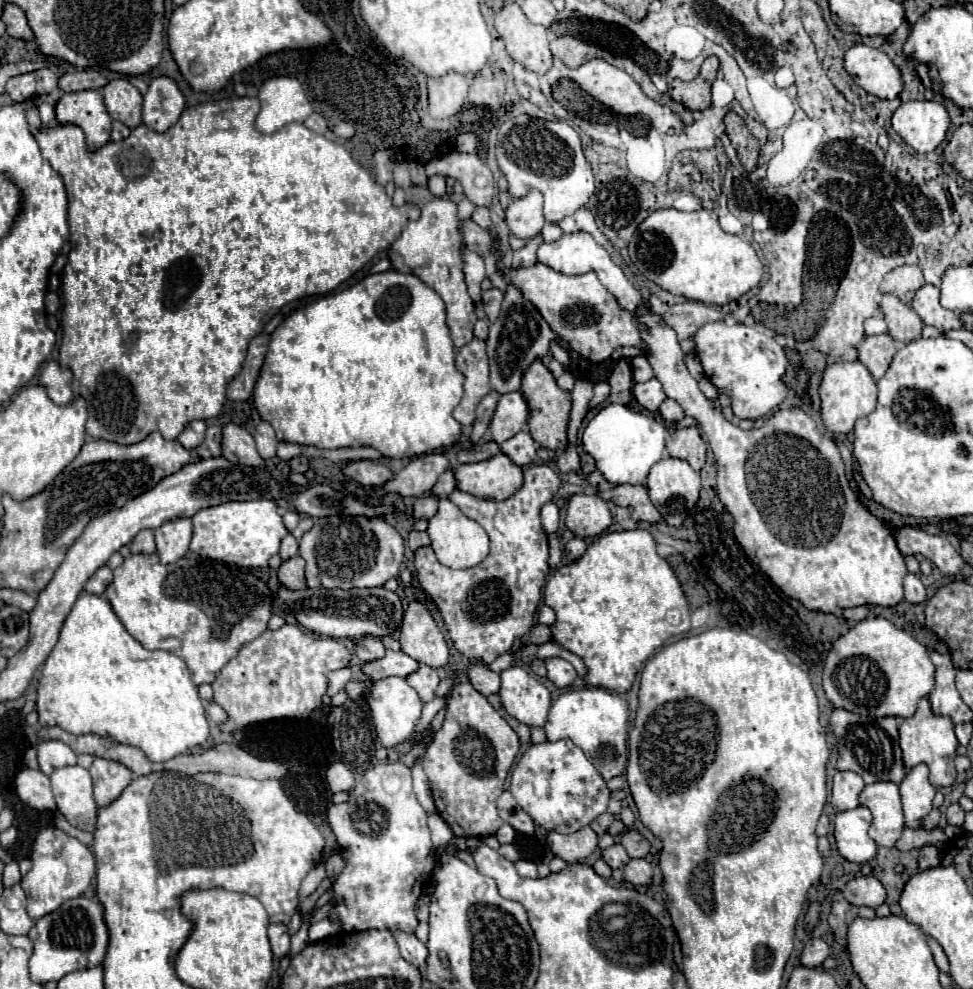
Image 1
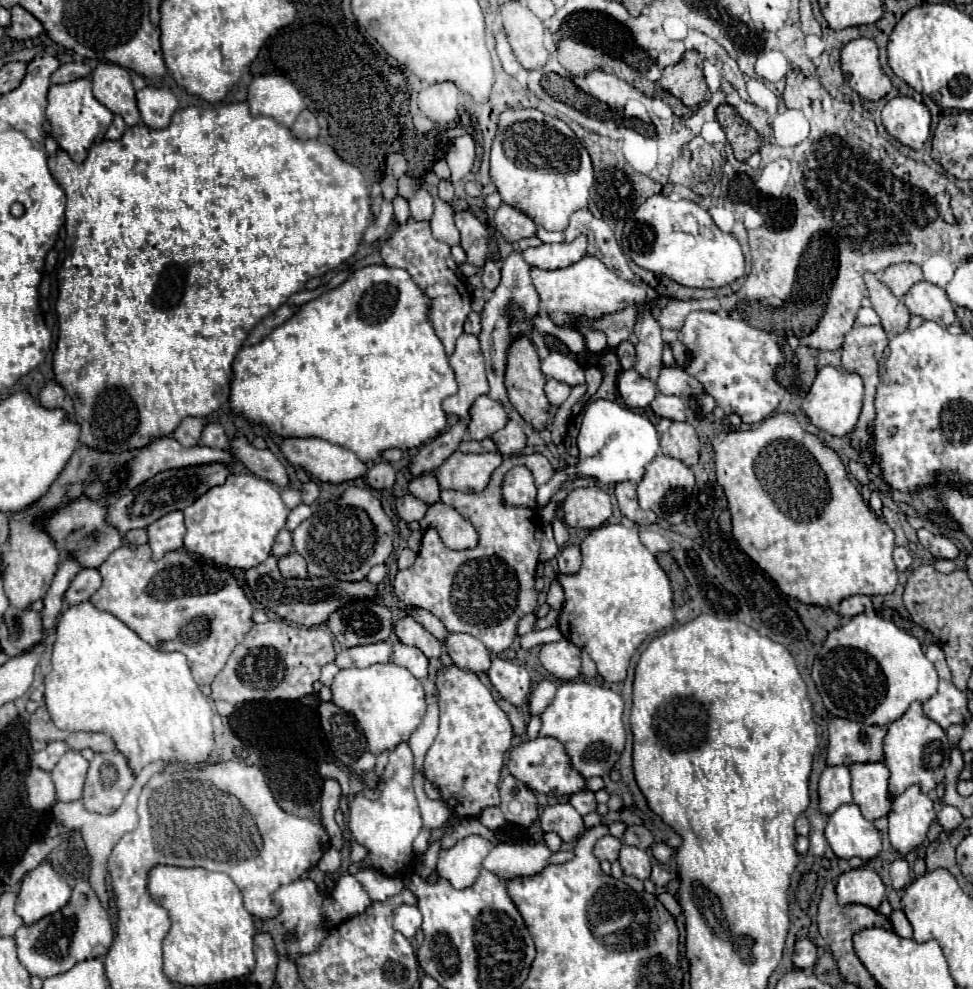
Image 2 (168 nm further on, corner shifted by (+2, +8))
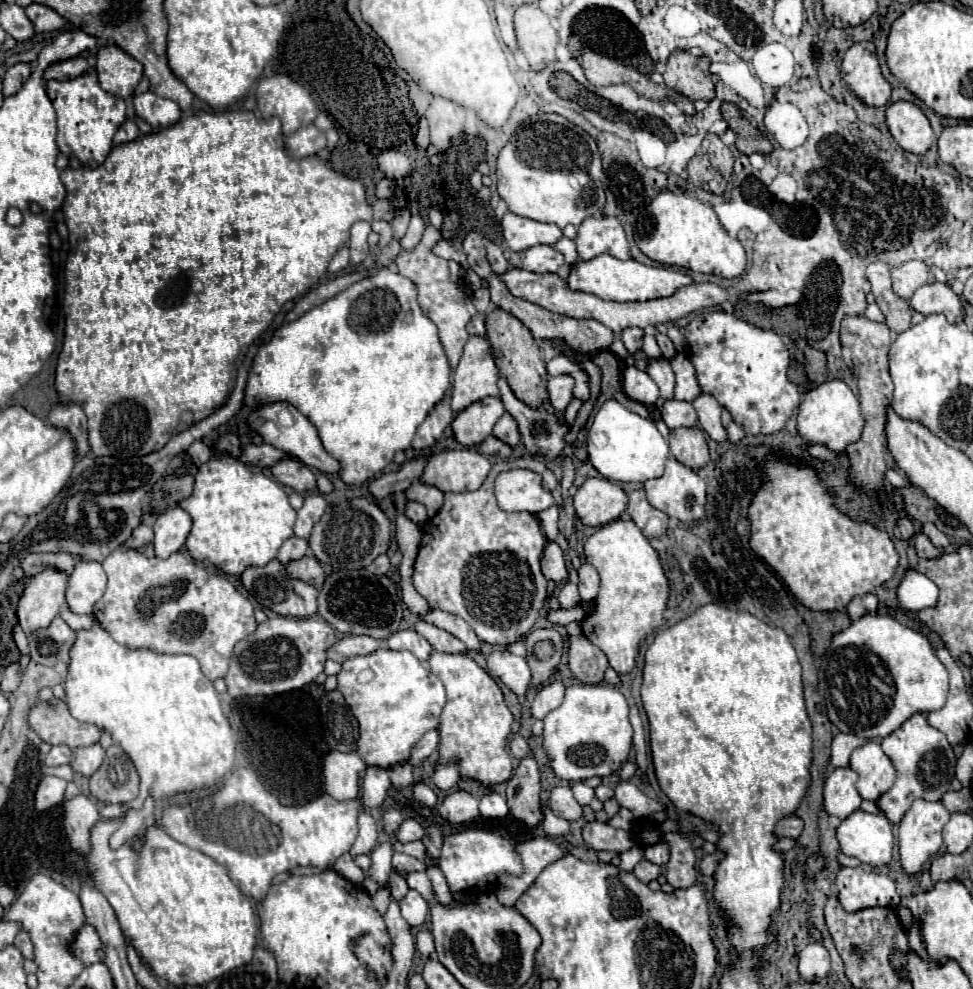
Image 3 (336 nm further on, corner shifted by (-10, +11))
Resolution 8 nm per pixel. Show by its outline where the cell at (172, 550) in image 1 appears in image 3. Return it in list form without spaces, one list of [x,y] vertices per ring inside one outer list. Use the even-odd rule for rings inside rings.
[[[176,506],[174,510],[168,510],[154,522],[154,550],[158,558],[168,558],[170,554],[184,548],[186,538],[192,530],[192,518]]]

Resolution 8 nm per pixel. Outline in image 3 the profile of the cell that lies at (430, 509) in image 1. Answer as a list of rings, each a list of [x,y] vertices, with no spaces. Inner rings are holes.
[[[408,500],[406,502],[406,512],[404,512],[412,522],[424,522],[428,520],[428,512],[426,512],[426,506],[420,504],[420,502],[414,502],[414,500]]]

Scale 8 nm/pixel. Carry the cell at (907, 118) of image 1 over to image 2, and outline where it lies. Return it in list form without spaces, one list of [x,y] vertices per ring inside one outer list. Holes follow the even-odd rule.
[[[894,97],[882,109],[882,125],[896,141],[910,149],[922,149],[930,135],[930,111],[912,97]]]

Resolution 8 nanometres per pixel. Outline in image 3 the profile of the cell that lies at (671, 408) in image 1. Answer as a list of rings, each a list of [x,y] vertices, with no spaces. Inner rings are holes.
[[[672,398],[672,400],[666,400],[662,406],[662,420],[668,424],[670,430],[674,430],[678,426],[696,426],[698,414],[690,402]]]

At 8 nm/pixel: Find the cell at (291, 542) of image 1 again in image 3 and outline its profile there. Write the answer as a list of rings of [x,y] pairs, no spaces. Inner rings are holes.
[[[292,536],[288,538],[282,546],[280,546],[280,552],[278,552],[278,560],[282,564],[288,564],[290,560],[298,560],[302,556],[308,554],[308,542],[304,538],[298,538],[298,536]]]

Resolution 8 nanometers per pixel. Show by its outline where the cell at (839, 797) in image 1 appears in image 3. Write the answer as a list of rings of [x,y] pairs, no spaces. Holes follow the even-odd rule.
[[[834,768],[824,784],[824,810],[844,820],[860,808],[862,796],[856,790],[858,774],[852,768]]]

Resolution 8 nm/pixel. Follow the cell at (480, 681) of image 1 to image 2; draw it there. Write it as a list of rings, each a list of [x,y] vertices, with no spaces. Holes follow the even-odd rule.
[[[448,633],[444,645],[454,665],[462,669],[470,669],[474,673],[488,671],[490,653],[476,637],[470,637],[466,633]]]

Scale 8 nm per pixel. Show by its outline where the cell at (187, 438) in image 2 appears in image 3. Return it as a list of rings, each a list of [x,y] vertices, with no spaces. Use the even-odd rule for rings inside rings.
[[[196,440],[196,442],[188,448],[188,454],[190,454],[190,458],[194,460],[194,464],[196,464],[196,466],[202,466],[202,464],[210,458],[212,450],[210,450],[202,440]]]

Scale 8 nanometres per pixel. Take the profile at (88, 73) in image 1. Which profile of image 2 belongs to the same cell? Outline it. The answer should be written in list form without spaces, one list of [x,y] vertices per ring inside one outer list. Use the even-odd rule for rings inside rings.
[[[64,63],[52,73],[50,81],[52,83],[70,83],[74,79],[88,77],[90,73],[92,73],[92,67],[86,65],[86,63]]]

